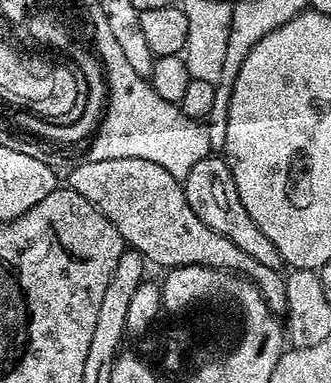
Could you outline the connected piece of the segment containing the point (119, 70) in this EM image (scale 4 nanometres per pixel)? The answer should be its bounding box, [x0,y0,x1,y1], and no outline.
[78,17,211,181]

